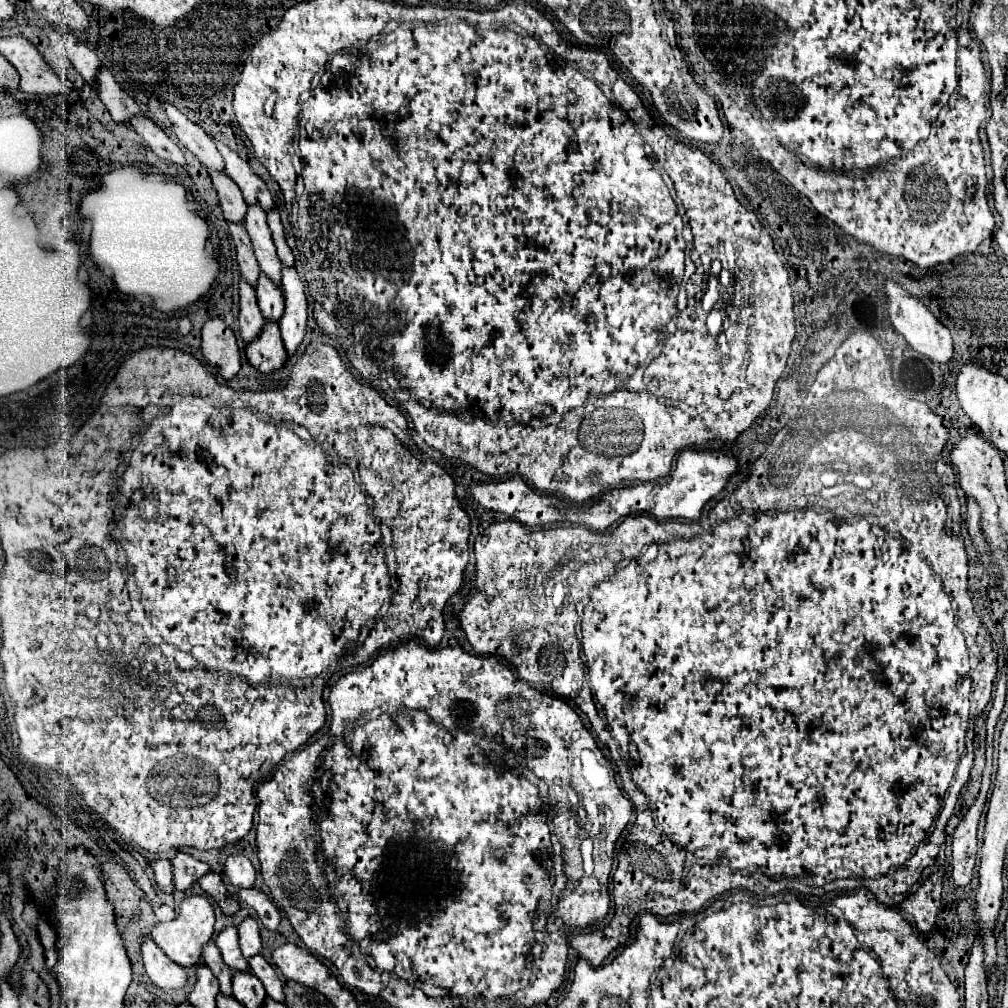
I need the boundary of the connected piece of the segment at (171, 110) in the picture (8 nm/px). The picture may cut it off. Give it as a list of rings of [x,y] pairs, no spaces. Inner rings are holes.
[[[165,104],[167,116],[175,128],[175,136],[179,138],[179,142],[193,154],[199,158],[199,162],[211,170],[211,172],[223,172],[225,170],[225,162],[223,156],[217,152],[217,146],[213,142],[211,136],[207,136],[203,132],[201,126],[193,124],[185,114],[181,114],[173,104]]]

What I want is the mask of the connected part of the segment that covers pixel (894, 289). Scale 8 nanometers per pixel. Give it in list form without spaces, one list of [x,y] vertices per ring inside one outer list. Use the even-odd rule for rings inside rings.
[[[885,280],[885,296],[889,302],[889,320],[893,328],[903,334],[907,344],[921,352],[923,356],[931,358],[933,362],[949,362],[953,356],[953,342],[951,342],[951,332],[947,326],[943,326],[931,312],[929,308],[913,294],[909,294],[899,282],[895,280]]]

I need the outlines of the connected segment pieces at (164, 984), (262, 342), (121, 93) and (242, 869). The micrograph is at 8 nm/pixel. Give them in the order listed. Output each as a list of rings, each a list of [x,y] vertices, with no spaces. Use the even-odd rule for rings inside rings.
[[[151,938],[143,940],[141,950],[143,950],[143,962],[145,962],[147,976],[151,978],[155,986],[159,986],[161,990],[181,990],[185,986],[187,982],[185,968],[169,960]]]
[[[265,324],[263,332],[247,346],[247,360],[261,374],[273,374],[285,366],[287,352],[277,324]]]
[[[101,68],[97,76],[97,94],[117,124],[125,124],[133,116],[141,114],[137,102],[123,88],[119,88],[119,84],[107,68]]]
[[[229,856],[225,862],[225,874],[233,886],[253,888],[255,884],[255,868],[247,856]]]

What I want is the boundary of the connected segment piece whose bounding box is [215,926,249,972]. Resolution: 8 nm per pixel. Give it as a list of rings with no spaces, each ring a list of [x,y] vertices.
[[[227,926],[219,932],[217,940],[215,940],[217,948],[221,950],[223,954],[223,960],[225,964],[231,968],[231,970],[237,970],[237,972],[249,972],[249,962],[245,960],[239,944],[237,944],[237,928],[235,926]]]

